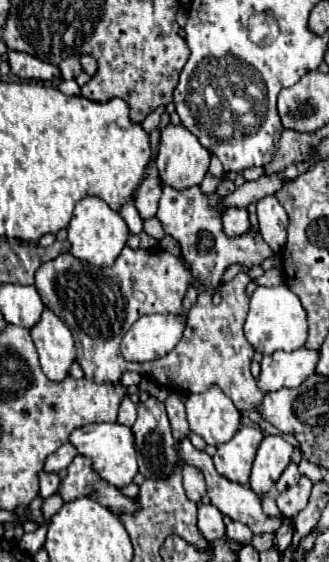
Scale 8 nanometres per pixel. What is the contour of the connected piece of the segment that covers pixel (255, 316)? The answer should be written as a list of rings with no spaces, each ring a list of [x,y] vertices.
[[[285,284],[279,286],[259,286],[251,296],[249,314],[243,326],[247,342],[261,354],[273,354],[275,350],[297,350],[307,340],[307,314],[297,298]]]

